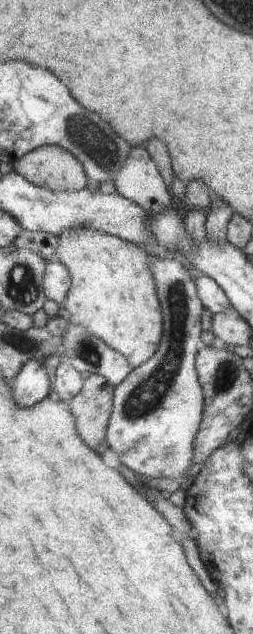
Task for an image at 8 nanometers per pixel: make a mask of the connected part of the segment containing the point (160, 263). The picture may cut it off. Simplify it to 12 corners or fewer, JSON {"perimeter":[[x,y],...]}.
{"perimeter":[[151,256],[159,350],[115,386],[108,445],[179,482],[205,413],[203,300]]}

